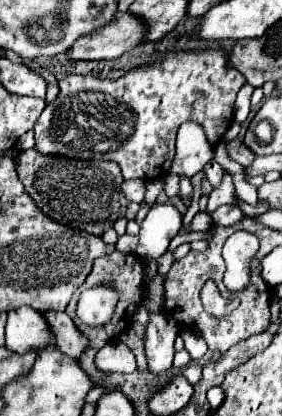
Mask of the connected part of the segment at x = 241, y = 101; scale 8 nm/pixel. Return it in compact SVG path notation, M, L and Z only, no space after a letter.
M244 84L240 88L240 92L238 92L238 98L236 98L234 107L234 120L238 124L242 124L248 118L248 114L250 114L250 96L252 96L252 90L254 88L250 84Z

